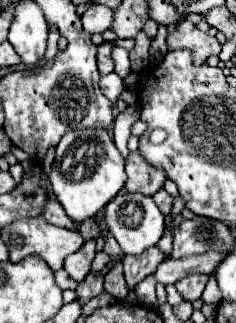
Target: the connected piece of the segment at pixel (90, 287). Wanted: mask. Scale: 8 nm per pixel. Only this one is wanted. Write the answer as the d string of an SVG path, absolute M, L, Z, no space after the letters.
M88 273L86 279L76 289L78 301L88 303L92 297L100 295L102 293L102 283L104 283L104 275L102 273Z

